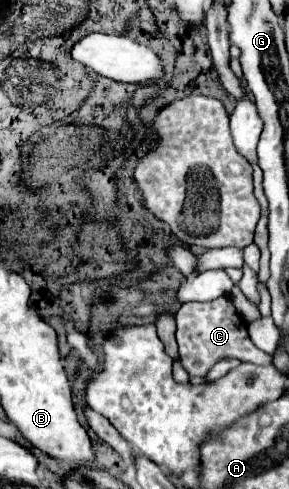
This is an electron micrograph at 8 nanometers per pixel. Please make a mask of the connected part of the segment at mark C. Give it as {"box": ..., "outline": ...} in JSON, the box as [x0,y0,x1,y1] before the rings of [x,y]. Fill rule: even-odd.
{"box":[177,296,271,378],"outline":[[[221,296],[213,302],[191,302],[183,304],[177,312],[177,344],[181,364],[189,376],[205,378],[215,362],[221,358],[237,358],[241,362],[253,362],[259,366],[271,364],[271,356],[261,352],[249,338],[233,302],[229,296]]]}

